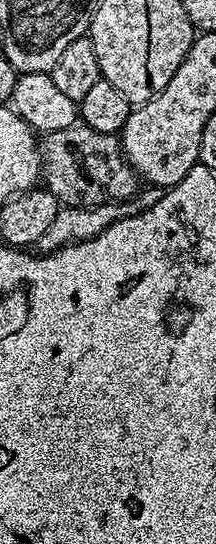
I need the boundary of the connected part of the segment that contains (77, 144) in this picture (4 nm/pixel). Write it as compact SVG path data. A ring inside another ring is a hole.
M86 123L59 129L40 140L41 174L44 186L67 207L93 207L107 202L121 202L139 190L139 176L125 160L117 135L99 133Z

